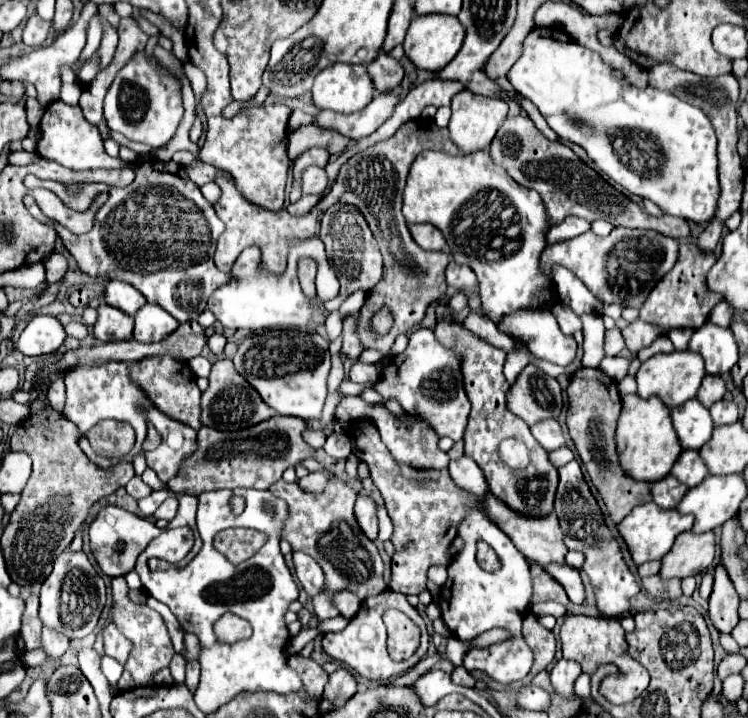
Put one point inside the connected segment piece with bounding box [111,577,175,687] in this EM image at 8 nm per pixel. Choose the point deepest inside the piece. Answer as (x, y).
(152, 649)

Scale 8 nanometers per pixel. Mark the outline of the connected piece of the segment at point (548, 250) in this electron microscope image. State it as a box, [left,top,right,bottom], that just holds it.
[539,227,679,309]

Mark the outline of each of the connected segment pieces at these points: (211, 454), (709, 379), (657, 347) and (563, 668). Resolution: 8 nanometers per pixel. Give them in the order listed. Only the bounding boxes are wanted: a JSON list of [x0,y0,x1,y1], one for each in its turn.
[[169,415,315,495],[697,375,725,407],[637,335,675,361],[551,659,581,699]]

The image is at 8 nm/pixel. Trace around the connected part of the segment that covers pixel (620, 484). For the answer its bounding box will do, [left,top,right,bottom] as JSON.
[567,369,651,523]

